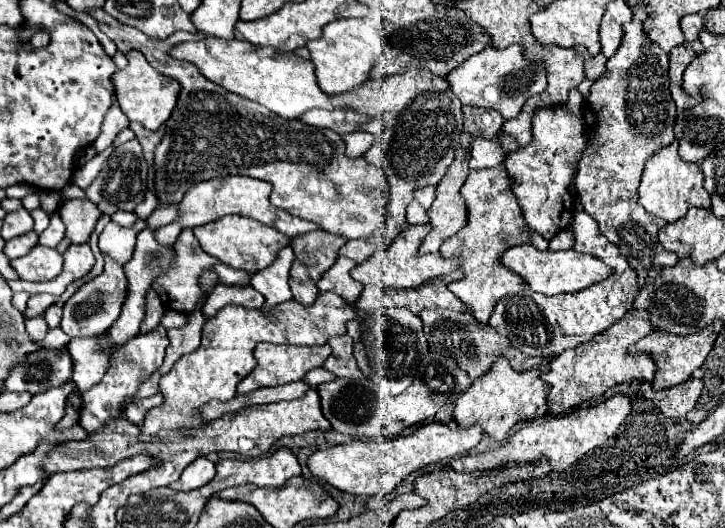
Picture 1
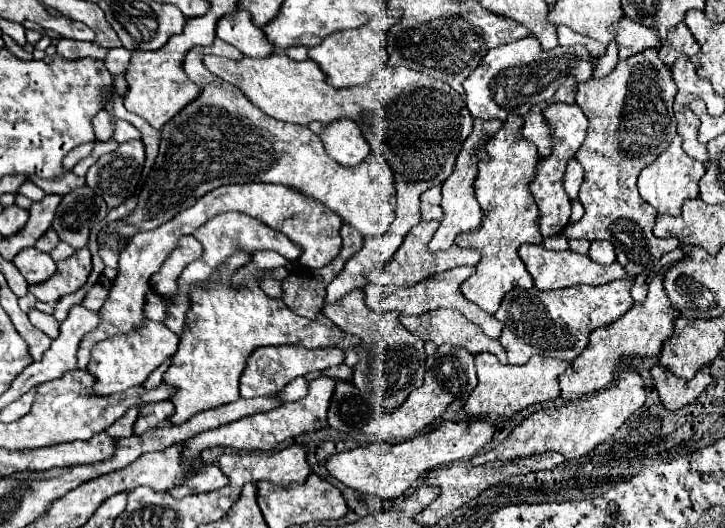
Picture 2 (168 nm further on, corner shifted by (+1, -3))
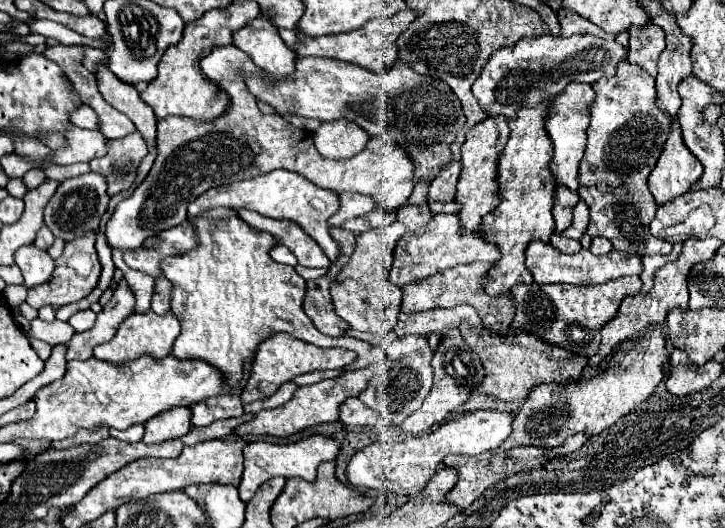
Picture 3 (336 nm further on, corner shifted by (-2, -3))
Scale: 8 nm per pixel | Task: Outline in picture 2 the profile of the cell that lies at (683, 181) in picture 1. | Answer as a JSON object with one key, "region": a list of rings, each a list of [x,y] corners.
{"region":[[[677,135],[671,145],[639,175],[639,193],[641,197],[657,209],[659,215],[681,215],[681,205],[687,199],[699,197],[699,179],[705,175],[705,165],[697,159],[691,159],[681,149],[681,137]]]}

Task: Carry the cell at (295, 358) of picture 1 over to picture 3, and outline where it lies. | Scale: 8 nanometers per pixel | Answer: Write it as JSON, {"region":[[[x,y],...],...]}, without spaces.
{"region":[[[276,333],[276,335],[268,337],[264,343],[260,343],[260,347],[256,351],[256,357],[250,367],[250,377],[242,389],[242,403],[252,403],[258,399],[270,397],[272,393],[276,393],[280,389],[280,385],[284,385],[286,381],[292,381],[294,377],[298,377],[302,373],[310,373],[310,371],[318,371],[318,369],[342,369],[344,365],[348,365],[352,361],[354,361],[352,351],[346,351],[340,347],[322,349],[322,347],[298,341],[292,335]]]}

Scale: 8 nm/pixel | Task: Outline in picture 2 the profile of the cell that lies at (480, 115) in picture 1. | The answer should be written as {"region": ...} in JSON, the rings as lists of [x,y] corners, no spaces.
{"region":[[[473,119],[473,133],[465,139],[461,151],[459,151],[459,157],[455,161],[455,169],[451,173],[451,177],[443,183],[443,199],[441,199],[441,207],[443,207],[443,221],[437,229],[437,233],[433,235],[431,243],[429,243],[429,249],[435,253],[435,251],[445,251],[449,249],[453,243],[455,243],[455,237],[461,235],[461,233],[469,233],[473,229],[477,229],[481,225],[481,207],[477,203],[477,197],[475,197],[475,179],[477,179],[477,163],[479,163],[479,157],[477,157],[477,149],[481,149],[481,145],[485,145],[499,129],[501,129],[501,121],[499,119],[491,119],[491,121],[481,121],[481,119]]]}

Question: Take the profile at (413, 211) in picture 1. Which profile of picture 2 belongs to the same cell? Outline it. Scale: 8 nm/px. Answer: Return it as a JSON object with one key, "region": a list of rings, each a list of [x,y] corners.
{"region":[[[421,203],[421,217],[423,217],[425,221],[431,221],[431,219],[441,221],[441,215],[443,215],[443,211],[441,211],[439,205],[427,205],[427,203]]]}

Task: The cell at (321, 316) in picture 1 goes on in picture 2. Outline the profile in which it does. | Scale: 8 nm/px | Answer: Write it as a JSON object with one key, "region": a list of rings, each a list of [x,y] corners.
{"region":[[[235,251],[231,259],[221,263],[221,267],[203,283],[193,283],[191,287],[191,307],[185,315],[185,327],[179,339],[179,349],[171,357],[171,367],[167,369],[163,381],[175,387],[171,403],[175,405],[175,415],[171,423],[181,425],[193,415],[215,409],[229,401],[239,399],[239,377],[245,369],[247,357],[261,345],[303,345],[309,349],[317,347],[337,347],[345,353],[345,365],[353,367],[359,363],[359,339],[341,331],[327,317],[317,315],[315,321],[309,321],[293,313],[281,299],[269,297],[261,289],[263,277],[275,277],[283,281],[289,271],[285,267],[265,269],[259,277],[245,279],[241,285],[233,287],[233,275],[251,263],[247,251]]]}

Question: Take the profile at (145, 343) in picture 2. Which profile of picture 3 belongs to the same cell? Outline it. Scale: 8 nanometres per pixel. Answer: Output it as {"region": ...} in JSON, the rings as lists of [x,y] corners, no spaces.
{"region":[[[148,311],[144,315],[132,313],[118,327],[116,335],[108,343],[94,347],[94,357],[100,359],[100,361],[106,361],[106,363],[112,363],[112,365],[126,365],[126,363],[132,363],[134,359],[138,359],[142,355],[150,355],[152,359],[160,361],[160,359],[164,359],[172,353],[172,345],[174,345],[178,335],[180,335],[180,323],[172,313],[168,317],[156,315],[154,311]]]}

